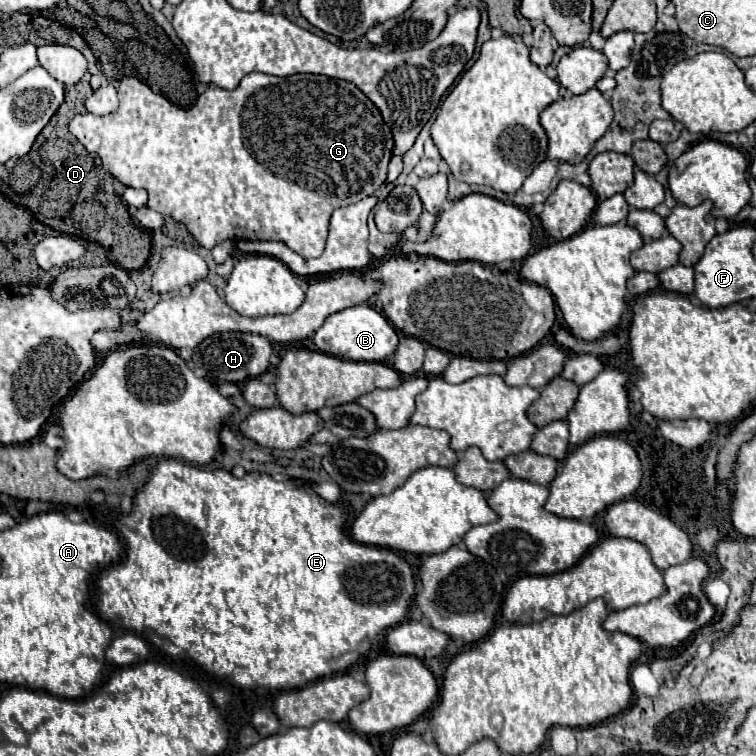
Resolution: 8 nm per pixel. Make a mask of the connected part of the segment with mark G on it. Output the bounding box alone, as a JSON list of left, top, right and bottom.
[69,73,393,259]

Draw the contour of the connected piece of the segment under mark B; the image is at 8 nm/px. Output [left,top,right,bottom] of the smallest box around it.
[313,305,399,361]

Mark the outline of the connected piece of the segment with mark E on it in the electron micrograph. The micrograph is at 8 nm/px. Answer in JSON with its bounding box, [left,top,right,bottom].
[97,459,417,691]

